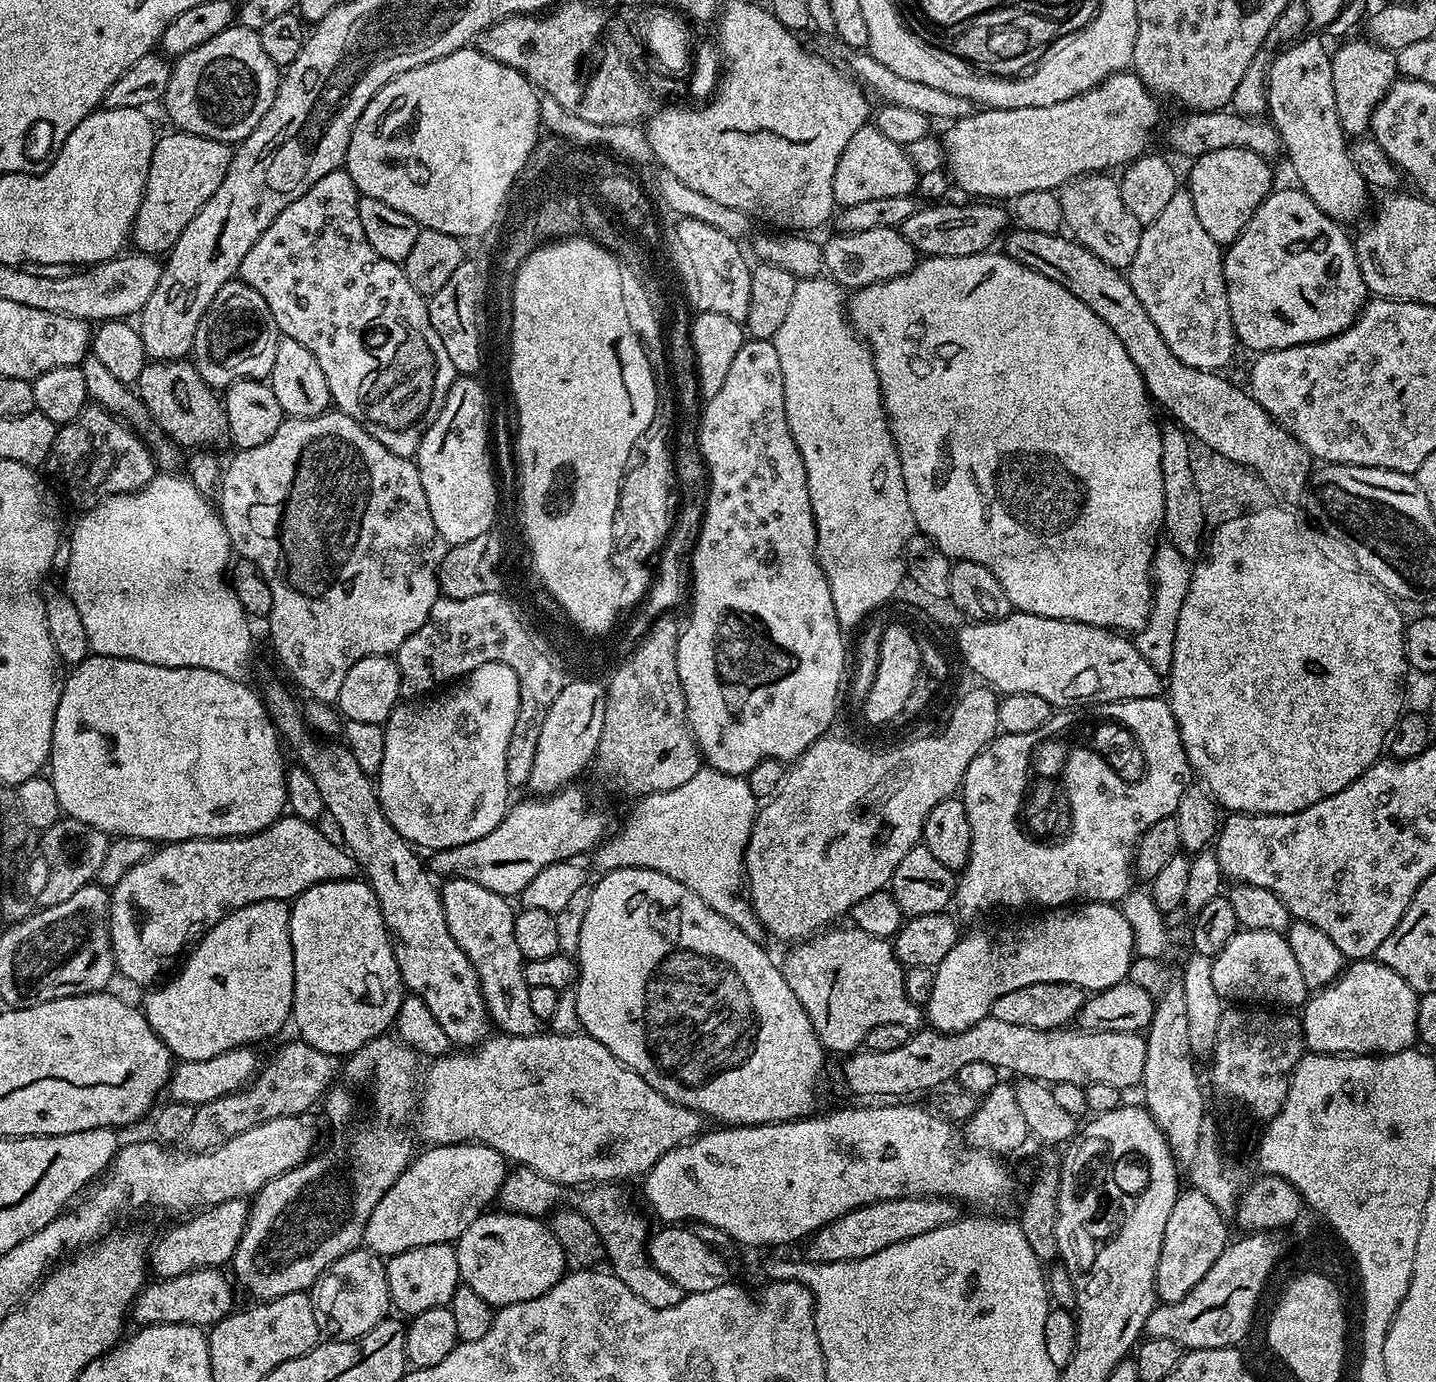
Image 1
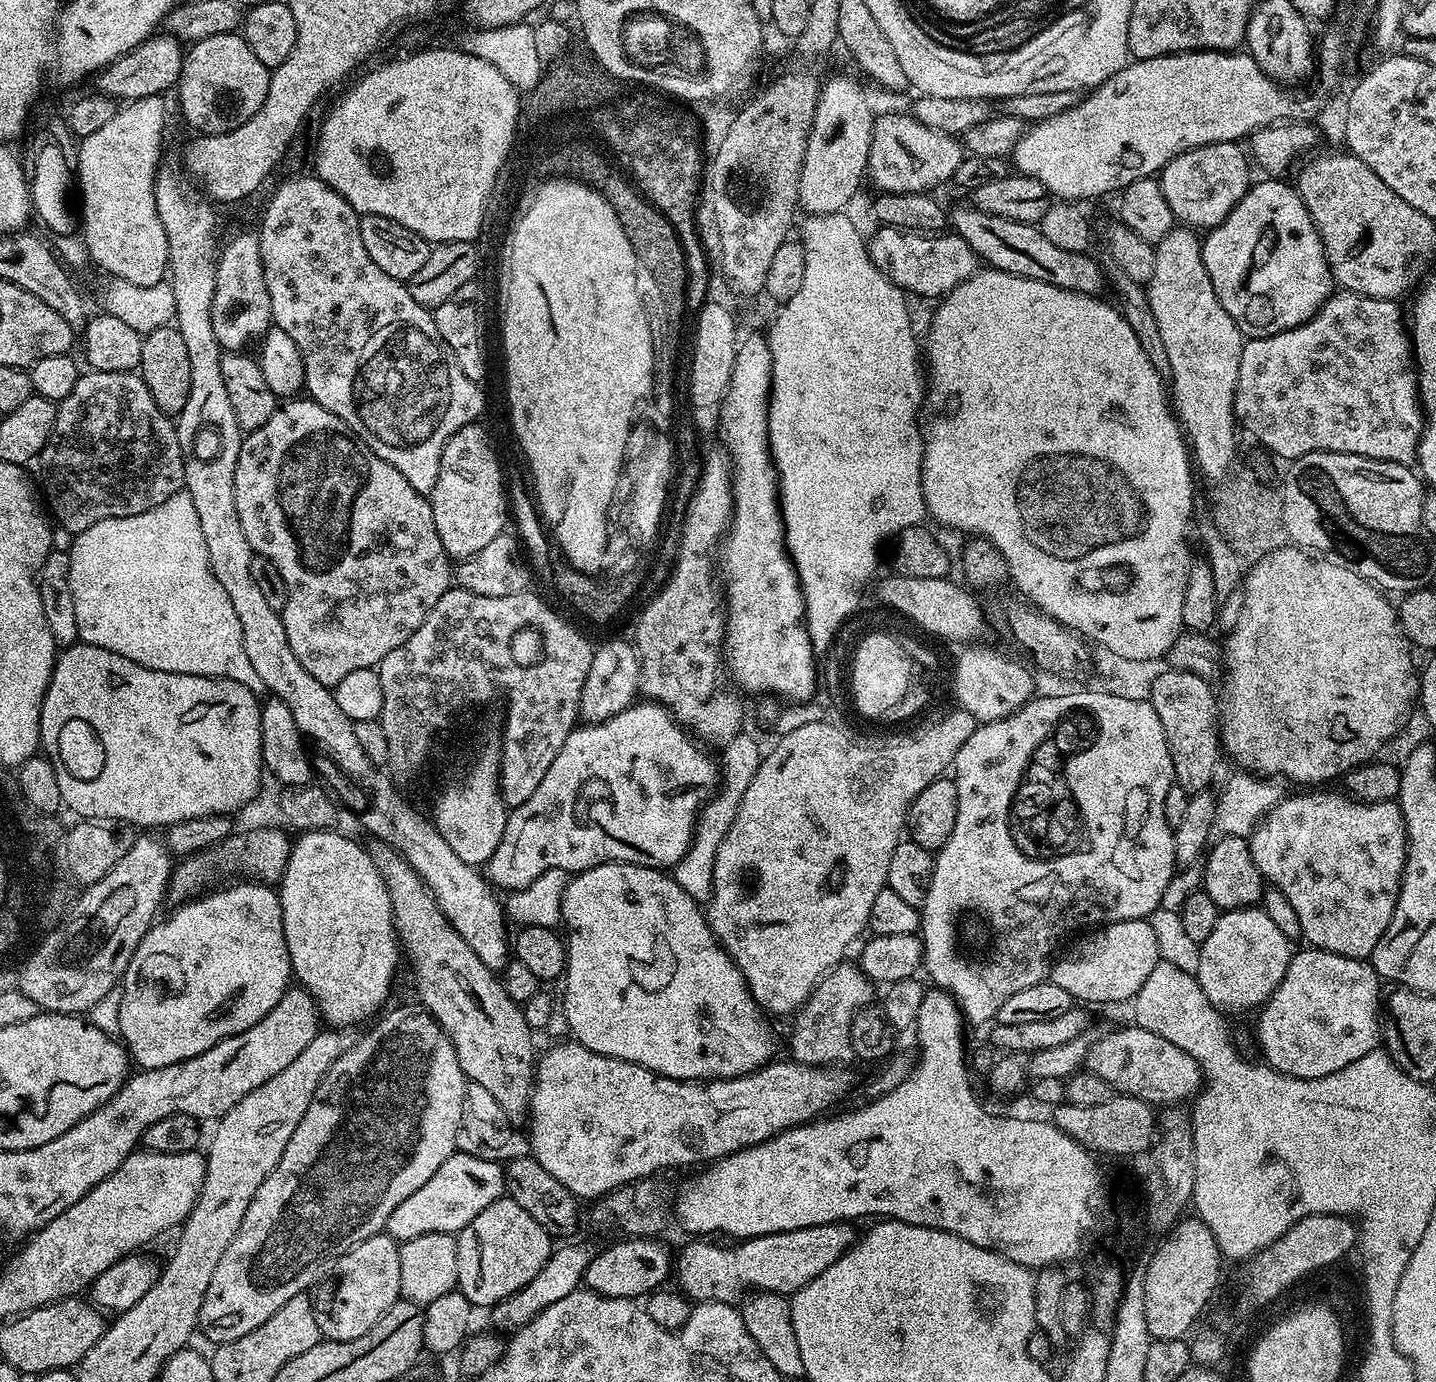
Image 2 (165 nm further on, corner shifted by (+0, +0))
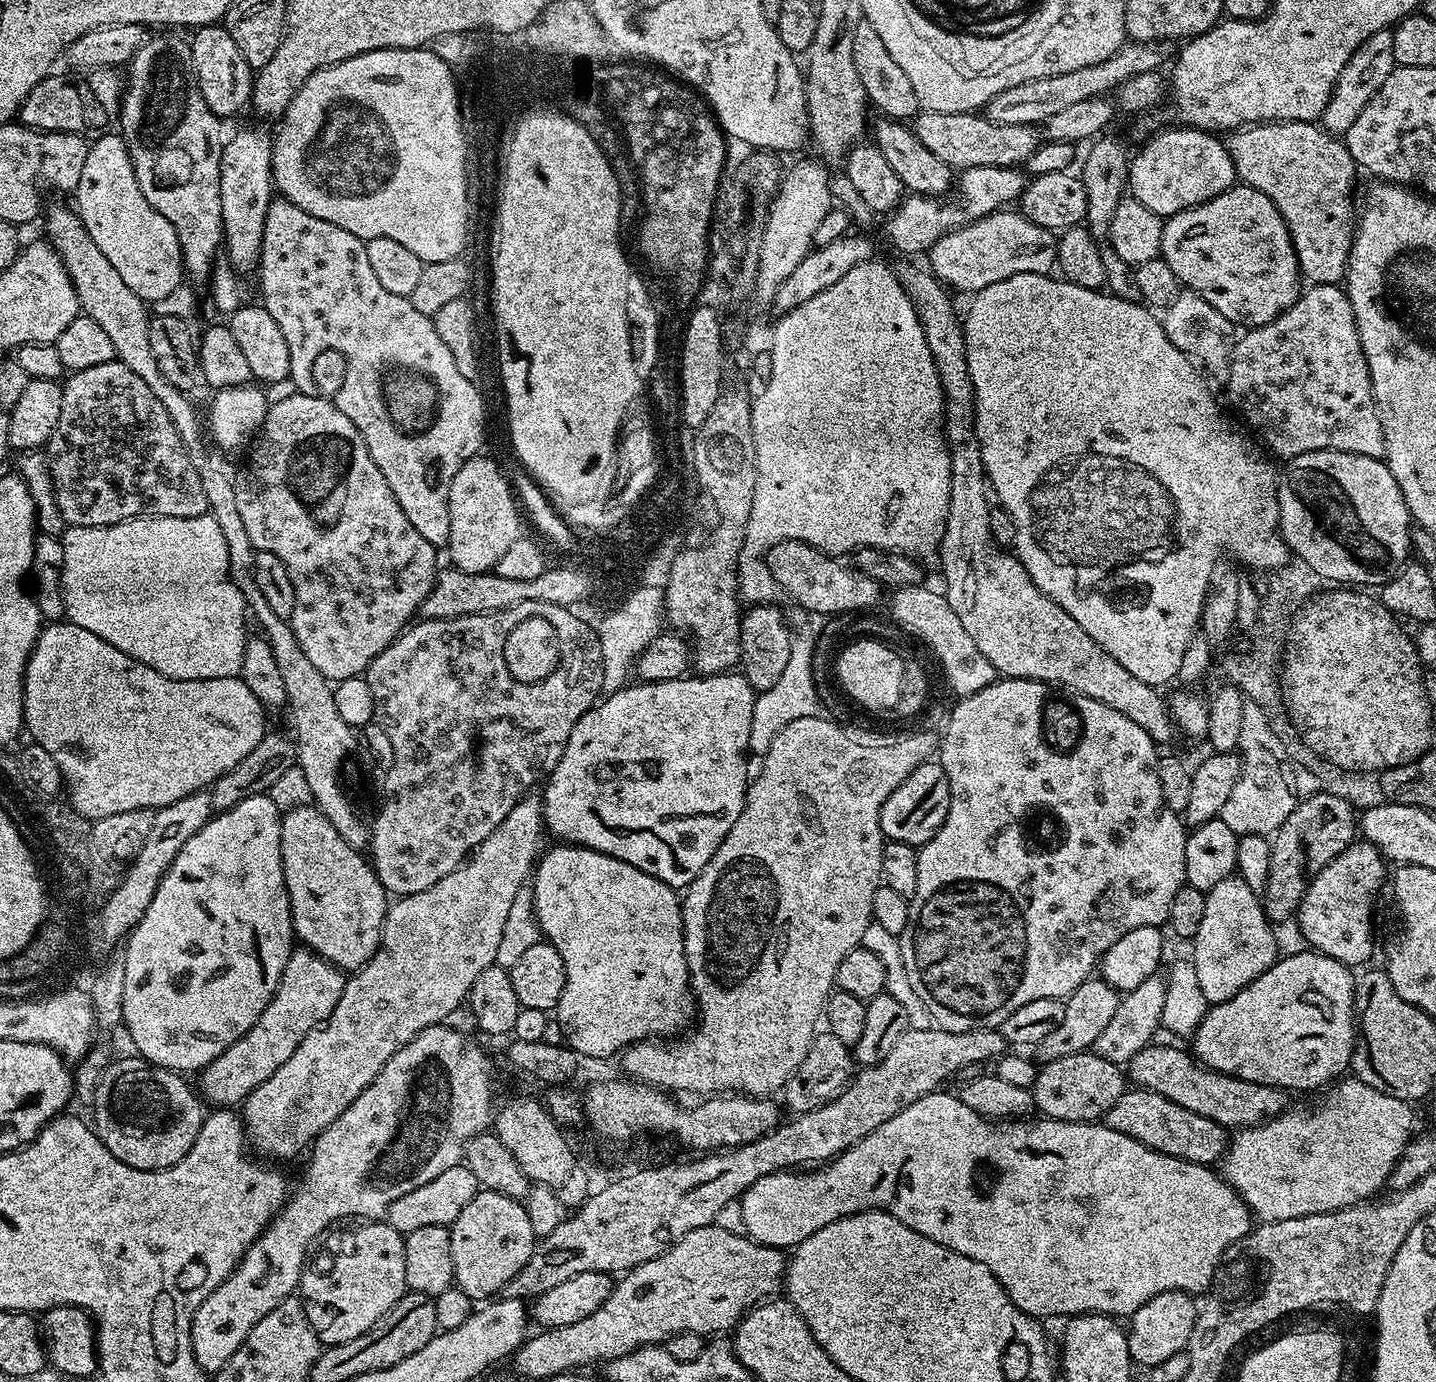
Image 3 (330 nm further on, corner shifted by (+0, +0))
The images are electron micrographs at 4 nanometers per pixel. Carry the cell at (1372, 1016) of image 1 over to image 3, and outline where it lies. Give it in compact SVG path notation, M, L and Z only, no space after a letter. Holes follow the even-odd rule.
M1303 950L1296 952L1293 956L1277 959L1275 964L1263 972L1258 978L1250 982L1234 998L1230 998L1221 1004L1213 1004L1209 1007L1208 1013L1200 1020L1200 1025L1195 1036L1191 1037L1190 1044L1193 1044L1194 1055L1197 1060L1206 1068L1212 1068L1216 1072L1221 1072L1227 1076L1236 1076L1246 1082L1258 1082L1259 1084L1269 1084L1271 1088L1289 1090L1288 1088L1320 1088L1323 1084L1331 1085L1337 1078L1343 1077L1348 1068L1348 1063L1352 1060L1352 1047L1358 1044L1358 1013L1356 1010L1356 981L1353 969L1347 964L1338 962L1329 956L1323 956L1321 952L1315 950Z

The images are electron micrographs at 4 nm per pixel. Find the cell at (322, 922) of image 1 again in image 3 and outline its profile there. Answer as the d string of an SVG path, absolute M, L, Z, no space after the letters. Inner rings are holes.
M312 804L298 806L281 815L280 849L295 939L317 956L329 960L335 968L341 970L363 968L365 962L380 945L384 916L390 907L389 897L376 876L375 868L366 859L365 853L361 849L351 848L346 838L342 838L342 834L338 834L338 830L330 826L330 818L326 818Z

